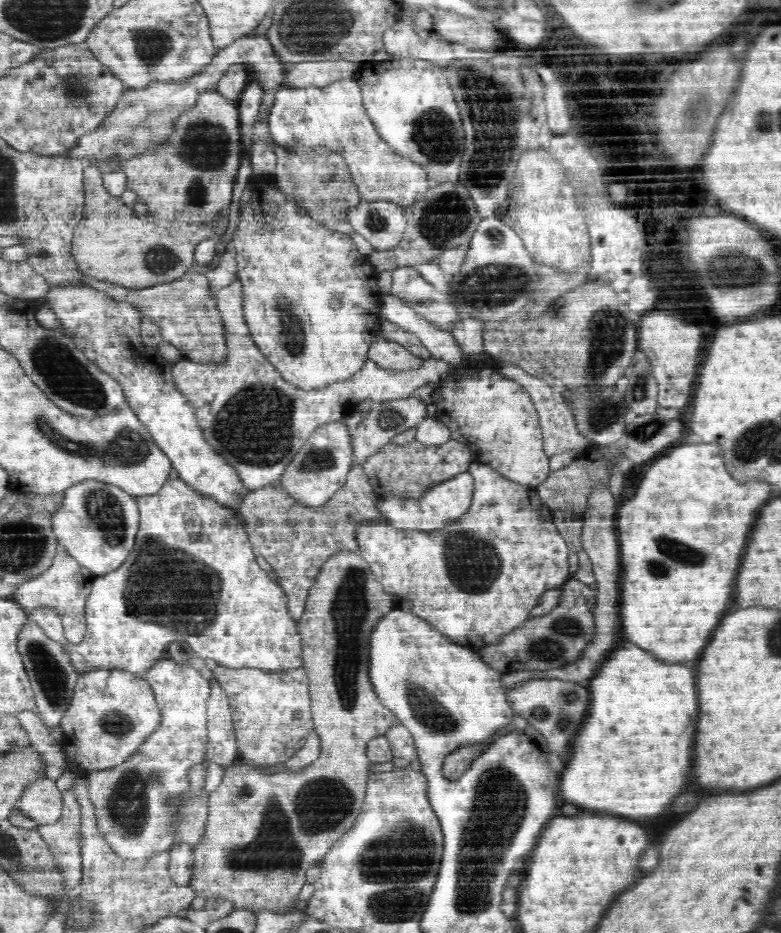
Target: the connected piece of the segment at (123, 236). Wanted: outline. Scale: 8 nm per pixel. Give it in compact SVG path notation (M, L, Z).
M86 162L83 165L83 177L85 208L73 232L71 252L78 271L94 281L132 291L178 281L188 273L190 268L193 268L196 244L202 239L216 239L215 232L228 226L228 218L220 222L216 230L210 230L202 224L172 222L168 219L159 219L152 214L136 216L133 208L126 205L121 196L110 194L106 189L103 183L103 172L96 166L96 162Z

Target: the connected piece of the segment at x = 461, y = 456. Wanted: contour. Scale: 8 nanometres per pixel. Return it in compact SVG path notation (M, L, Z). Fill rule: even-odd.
M452 438L438 446L427 445L416 439L409 443L388 442L379 451L369 454L362 465L367 481L379 500L395 498L420 502L434 486L468 472L474 460L472 449L458 439Z

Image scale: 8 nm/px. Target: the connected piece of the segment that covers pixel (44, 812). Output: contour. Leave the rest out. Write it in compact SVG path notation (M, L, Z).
M44 774L22 787L16 808L38 825L54 824L62 816L65 799L56 781Z

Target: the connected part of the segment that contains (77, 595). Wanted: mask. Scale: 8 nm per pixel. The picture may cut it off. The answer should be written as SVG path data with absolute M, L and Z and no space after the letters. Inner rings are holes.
M59 545L52 566L36 578L19 585L11 597L22 603L30 613L38 607L55 608L62 619L64 637L72 644L79 644L83 640L87 625L85 601L90 592L90 583L95 577L92 570L83 567L66 547Z

